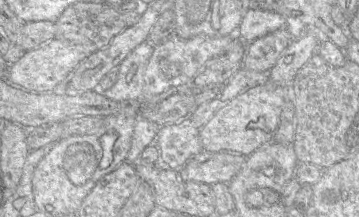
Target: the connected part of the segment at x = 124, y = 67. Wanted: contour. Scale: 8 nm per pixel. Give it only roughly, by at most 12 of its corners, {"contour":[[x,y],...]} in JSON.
{"contour":[[138,45],[119,65],[116,83],[104,95],[139,100],[154,50]]}

